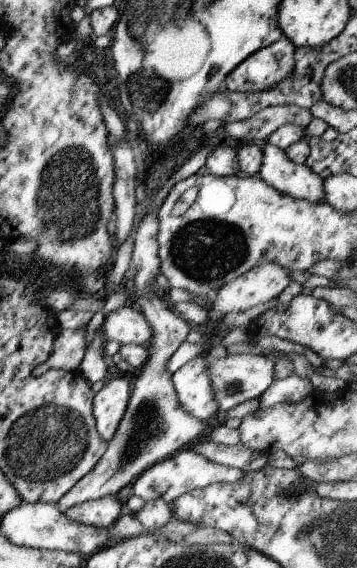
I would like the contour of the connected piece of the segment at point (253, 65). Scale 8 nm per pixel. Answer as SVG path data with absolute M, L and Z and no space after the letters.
M282 35L276 43L252 53L248 59L244 59L236 69L230 71L224 79L224 87L232 93L258 93L258 91L268 91L270 87L276 87L284 77L288 77L294 69L294 43Z

